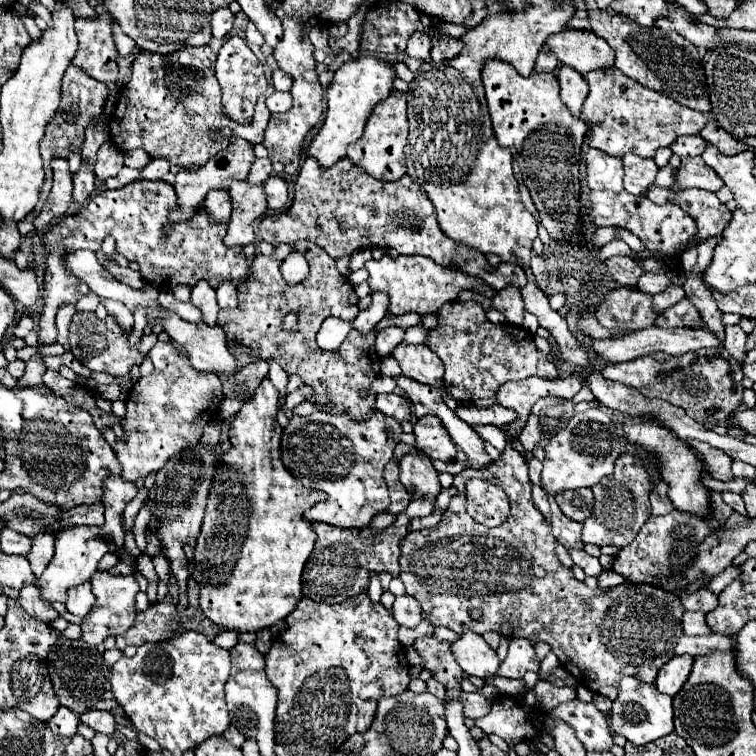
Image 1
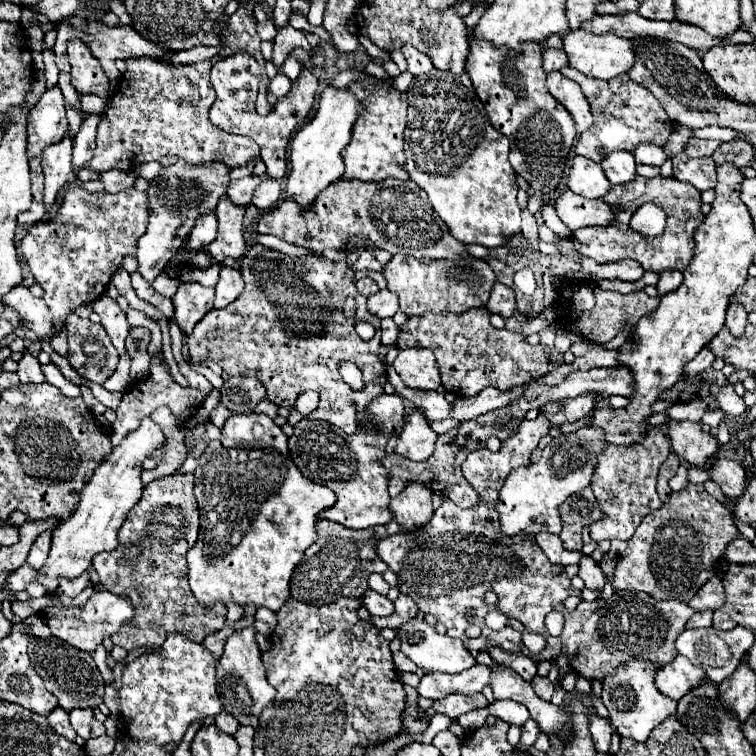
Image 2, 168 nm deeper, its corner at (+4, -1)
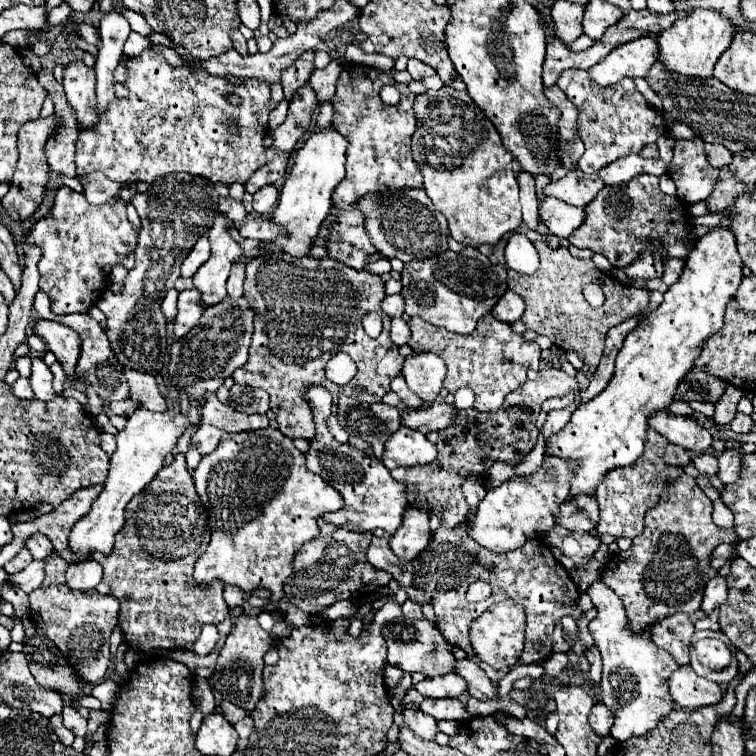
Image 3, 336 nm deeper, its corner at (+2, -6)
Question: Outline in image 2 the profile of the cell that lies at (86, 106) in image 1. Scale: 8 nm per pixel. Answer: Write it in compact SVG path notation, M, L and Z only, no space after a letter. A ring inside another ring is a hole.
M53 86L45 92L45 96L41 96L41 100L35 104L31 116L29 116L29 156L31 156L31 182L33 182L33 204L31 210L21 214L21 226L33 226L37 224L43 216L45 216L45 208L43 208L43 170L41 170L41 152L47 146L53 146L57 142L63 140L67 132L67 116L65 116L65 102L61 96L61 88Z

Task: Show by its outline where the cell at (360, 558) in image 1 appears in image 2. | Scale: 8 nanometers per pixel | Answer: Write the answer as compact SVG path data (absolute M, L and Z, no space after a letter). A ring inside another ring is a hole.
M319 520L317 522L317 540L305 550L301 564L295 568L291 578L291 596L295 600L323 606L339 598L353 596L359 598L367 590L367 578L373 572L387 572L389 566L379 558L377 544L381 538L387 538L387 526L351 530L337 522Z

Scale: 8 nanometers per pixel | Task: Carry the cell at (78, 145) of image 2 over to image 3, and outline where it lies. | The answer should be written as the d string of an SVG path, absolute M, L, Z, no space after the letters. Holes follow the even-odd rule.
M111 11L103 15L99 23L99 35L103 47L99 49L99 57L95 63L95 73L97 73L97 101L99 101L99 113L107 109L107 105L115 99L115 79L113 71L119 63L119 57L123 55L123 43L127 41L131 33L129 21L121 19L121 13Z

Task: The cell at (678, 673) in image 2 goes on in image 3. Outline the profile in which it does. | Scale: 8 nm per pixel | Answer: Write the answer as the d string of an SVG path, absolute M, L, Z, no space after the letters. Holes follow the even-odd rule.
M689 665L679 667L671 675L669 685L673 701L687 711L695 711L705 705L715 705L723 699L723 689L717 683L707 681L697 673L693 673Z

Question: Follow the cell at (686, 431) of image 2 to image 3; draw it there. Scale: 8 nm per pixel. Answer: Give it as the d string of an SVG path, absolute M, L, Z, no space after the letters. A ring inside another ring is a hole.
M657 411L647 417L647 423L663 437L667 437L669 443L677 443L695 455L705 453L711 447L711 433L697 421L689 421L683 415Z

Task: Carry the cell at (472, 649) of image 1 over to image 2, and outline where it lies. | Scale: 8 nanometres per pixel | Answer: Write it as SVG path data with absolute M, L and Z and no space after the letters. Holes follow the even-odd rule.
M417 618L409 620L409 624L403 624L397 628L397 636L401 638L401 652L423 670L459 674L459 672L469 670L477 664L477 660L471 656L471 652L463 646L461 640L449 638L447 634L445 636L437 634L435 628L431 624L427 624L425 620L417 620Z

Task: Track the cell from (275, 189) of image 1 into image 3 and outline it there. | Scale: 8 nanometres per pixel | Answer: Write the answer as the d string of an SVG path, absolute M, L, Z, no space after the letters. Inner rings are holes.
M267 185L263 189L259 189L255 195L253 195L253 209L259 213L259 215L267 215L275 209L277 205L277 195L279 191L275 189L275 185Z

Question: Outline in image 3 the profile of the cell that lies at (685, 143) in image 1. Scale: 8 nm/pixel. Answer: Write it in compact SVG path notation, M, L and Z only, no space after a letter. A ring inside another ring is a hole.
M707 143L707 145L705 145L705 153L707 153L709 163L711 163L713 167L717 167L717 169L729 165L729 163L731 163L731 157L733 157L723 145L715 145L715 143Z

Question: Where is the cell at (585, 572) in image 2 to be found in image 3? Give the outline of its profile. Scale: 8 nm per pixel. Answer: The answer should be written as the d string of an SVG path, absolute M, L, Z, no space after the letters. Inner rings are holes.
M601 579L593 581L587 589L587 595L591 597L591 601L597 607L597 617L589 623L589 631L595 639L595 645L601 651L603 657L603 677L599 683L599 697L601 701L609 707L609 711L613 713L613 727L611 727L611 737L619 743L631 739L631 737L639 737L643 733L647 733L647 729L653 729L659 723L659 717L671 713L671 709L675 709L675 701L669 695L669 675L679 667L679 663L661 647L657 647L651 639L651 633L635 633L631 631L627 625L627 615L625 615L625 607L621 603L621 599L611 593L611 589L607 589L607 585L603 585Z

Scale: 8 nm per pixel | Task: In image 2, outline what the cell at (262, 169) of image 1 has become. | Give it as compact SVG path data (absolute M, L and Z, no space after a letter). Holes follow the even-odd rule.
M249 174L245 178L239 178L235 184L231 180L227 196L235 204L249 204L251 202L251 196L253 196L253 190L259 186L259 182L261 182L261 176L253 176L253 174Z

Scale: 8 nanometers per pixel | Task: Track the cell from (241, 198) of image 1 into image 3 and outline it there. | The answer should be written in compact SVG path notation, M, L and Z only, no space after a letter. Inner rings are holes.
M225 215L215 217L213 227L207 231L211 257L193 275L193 285L201 293L199 303L205 307L219 303L227 295L225 281L229 277L229 269L235 261L241 261L243 257L243 249L231 239L231 235L227 233L227 225L229 219Z

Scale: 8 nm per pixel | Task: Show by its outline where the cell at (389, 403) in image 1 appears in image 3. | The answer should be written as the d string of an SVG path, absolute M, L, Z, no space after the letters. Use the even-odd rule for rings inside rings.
M341 395L337 403L339 425L353 437L361 437L367 443L387 441L391 433L399 429L399 411L385 403L363 405L353 397Z

